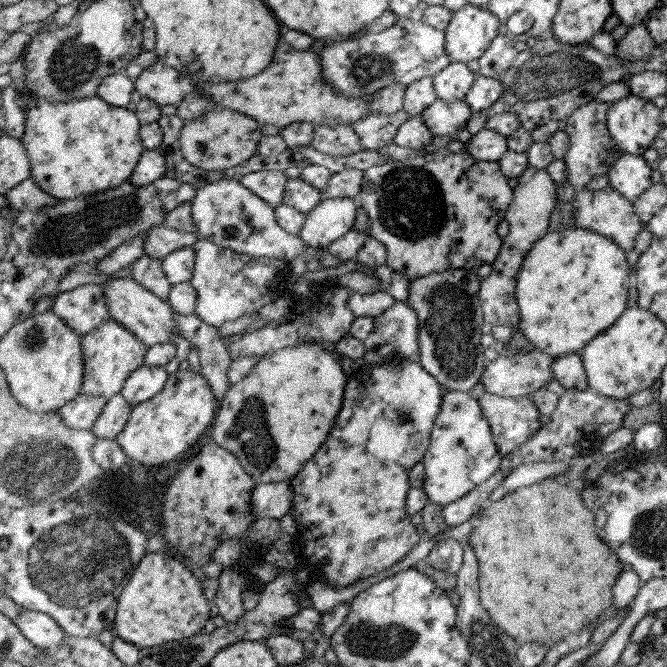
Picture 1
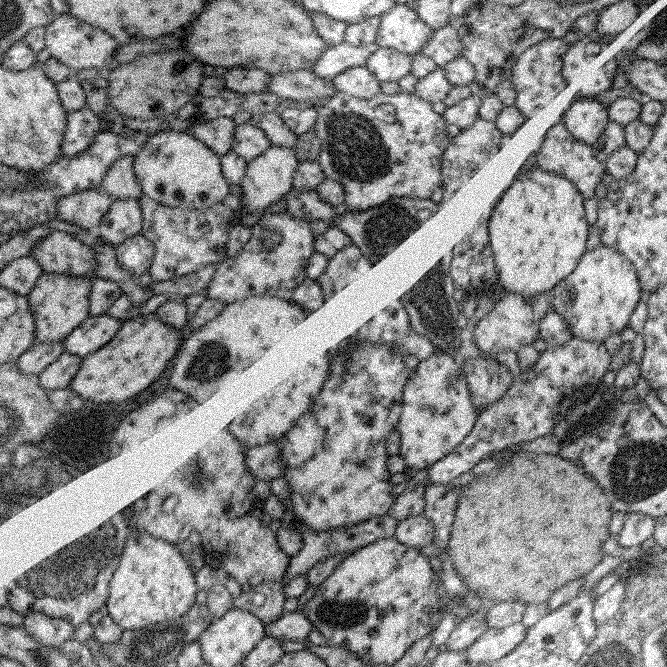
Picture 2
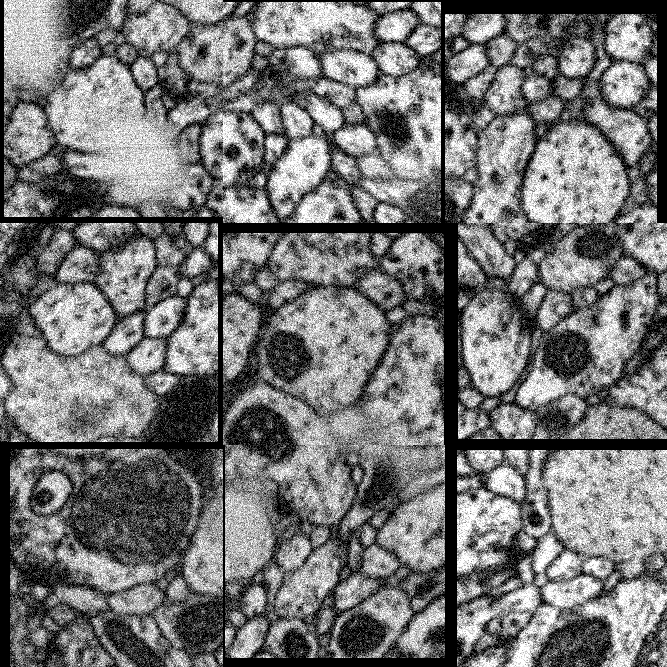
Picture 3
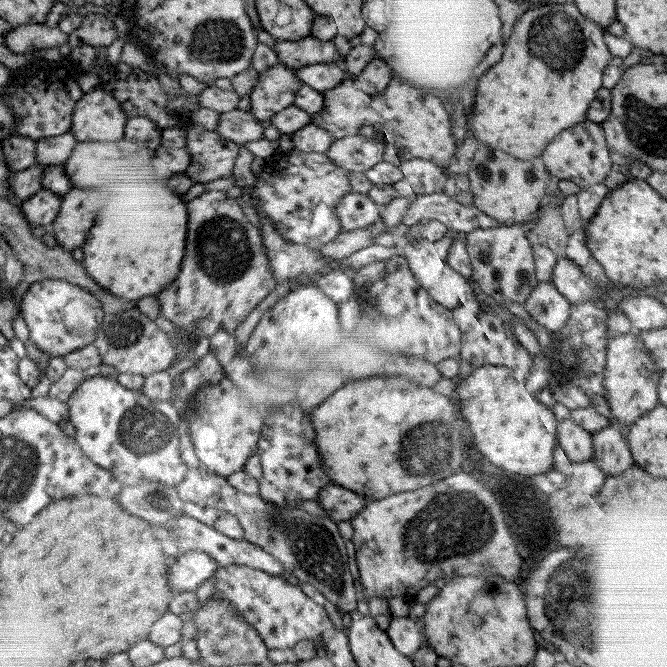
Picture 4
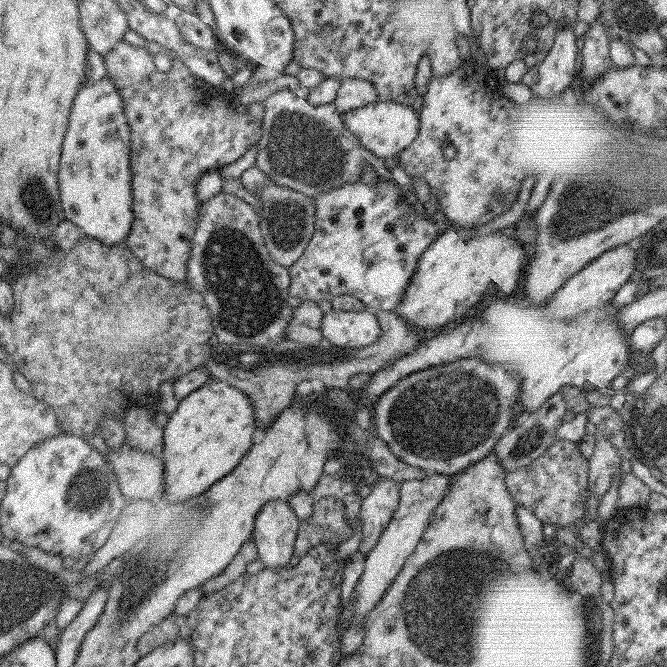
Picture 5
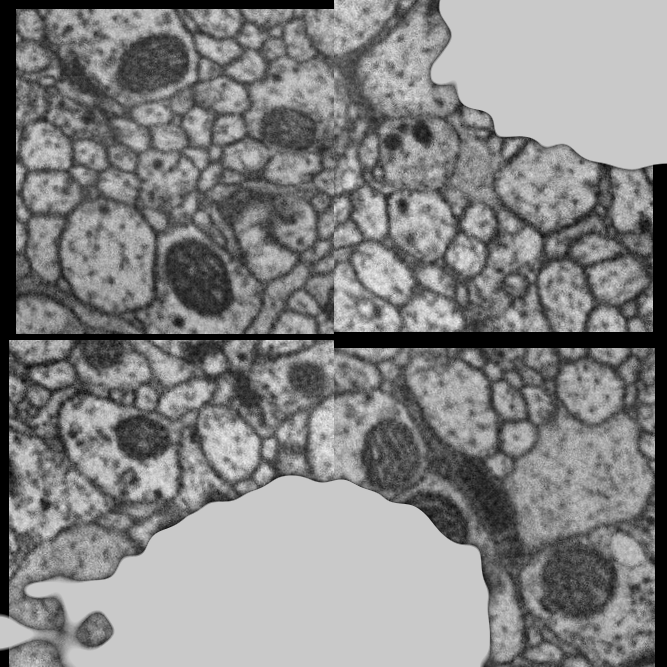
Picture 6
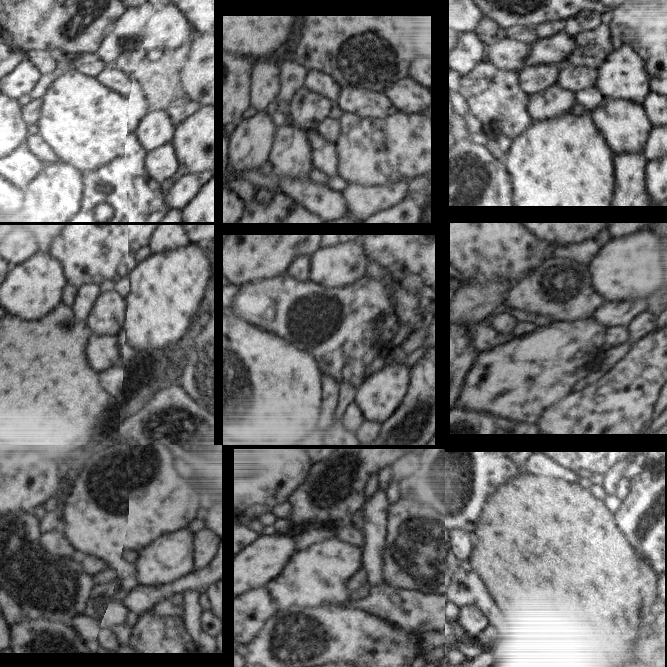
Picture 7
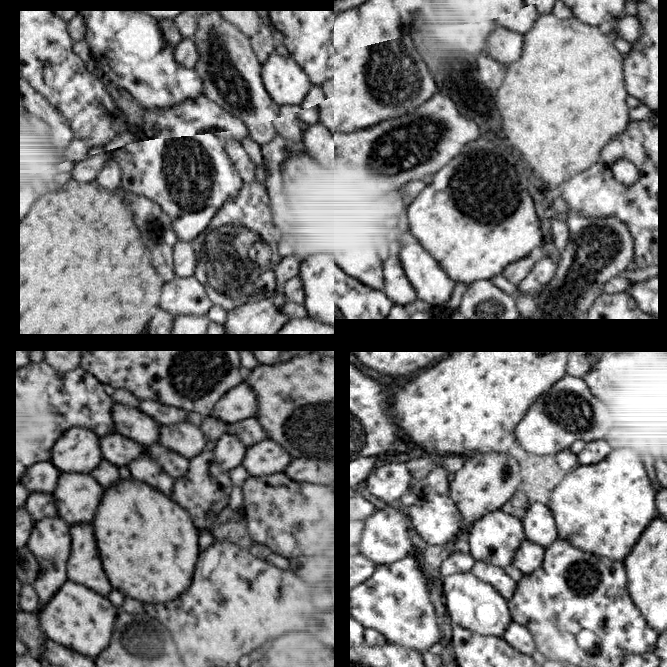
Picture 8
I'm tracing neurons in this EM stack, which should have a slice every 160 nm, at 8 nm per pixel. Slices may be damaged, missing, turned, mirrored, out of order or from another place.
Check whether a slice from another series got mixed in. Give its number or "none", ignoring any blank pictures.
5

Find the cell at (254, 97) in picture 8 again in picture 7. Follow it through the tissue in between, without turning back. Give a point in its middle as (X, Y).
(333, 493)

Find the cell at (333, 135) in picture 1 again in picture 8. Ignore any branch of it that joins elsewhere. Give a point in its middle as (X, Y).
(309, 471)

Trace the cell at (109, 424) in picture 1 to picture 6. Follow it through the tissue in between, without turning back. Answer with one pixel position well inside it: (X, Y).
(516, 437)

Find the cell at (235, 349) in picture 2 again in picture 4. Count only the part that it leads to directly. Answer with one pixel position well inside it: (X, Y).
(381, 437)

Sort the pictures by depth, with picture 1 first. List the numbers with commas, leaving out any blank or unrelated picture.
1, 2, 3, 4, 6, 7, 8

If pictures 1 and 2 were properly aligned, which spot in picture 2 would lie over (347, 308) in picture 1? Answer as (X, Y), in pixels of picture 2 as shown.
(299, 249)

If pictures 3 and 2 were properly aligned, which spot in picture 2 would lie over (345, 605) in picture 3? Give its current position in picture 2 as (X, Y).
(274, 661)

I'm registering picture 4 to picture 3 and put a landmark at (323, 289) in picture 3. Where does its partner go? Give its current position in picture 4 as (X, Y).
(402, 372)

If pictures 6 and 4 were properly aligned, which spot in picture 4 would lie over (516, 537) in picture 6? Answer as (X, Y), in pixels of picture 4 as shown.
(538, 550)

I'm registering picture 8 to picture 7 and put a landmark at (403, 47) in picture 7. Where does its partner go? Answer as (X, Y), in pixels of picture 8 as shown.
(289, 408)

